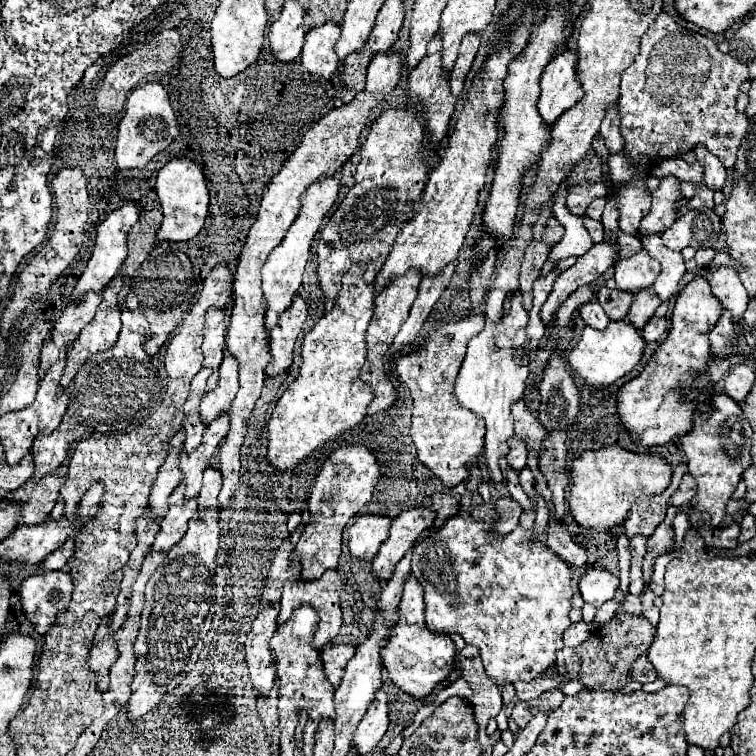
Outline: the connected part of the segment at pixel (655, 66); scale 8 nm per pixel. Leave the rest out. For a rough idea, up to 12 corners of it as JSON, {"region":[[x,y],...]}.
{"region":[[661,11],[621,77],[629,161],[727,169],[749,73]]}

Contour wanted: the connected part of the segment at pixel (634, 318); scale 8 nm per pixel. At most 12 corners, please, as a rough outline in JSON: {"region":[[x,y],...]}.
{"region":[[641,289],[627,321],[643,329],[661,305],[653,289]]}

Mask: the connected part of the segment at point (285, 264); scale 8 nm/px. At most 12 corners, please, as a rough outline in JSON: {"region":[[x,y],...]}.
{"region":[[339,173],[301,195],[297,221],[263,273],[265,329],[301,285],[311,241],[337,199]]}

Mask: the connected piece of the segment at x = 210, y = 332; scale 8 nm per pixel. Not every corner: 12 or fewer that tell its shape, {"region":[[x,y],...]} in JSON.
{"region":[[225,311],[205,315],[203,367],[213,373],[207,391],[217,387],[225,349]]}

